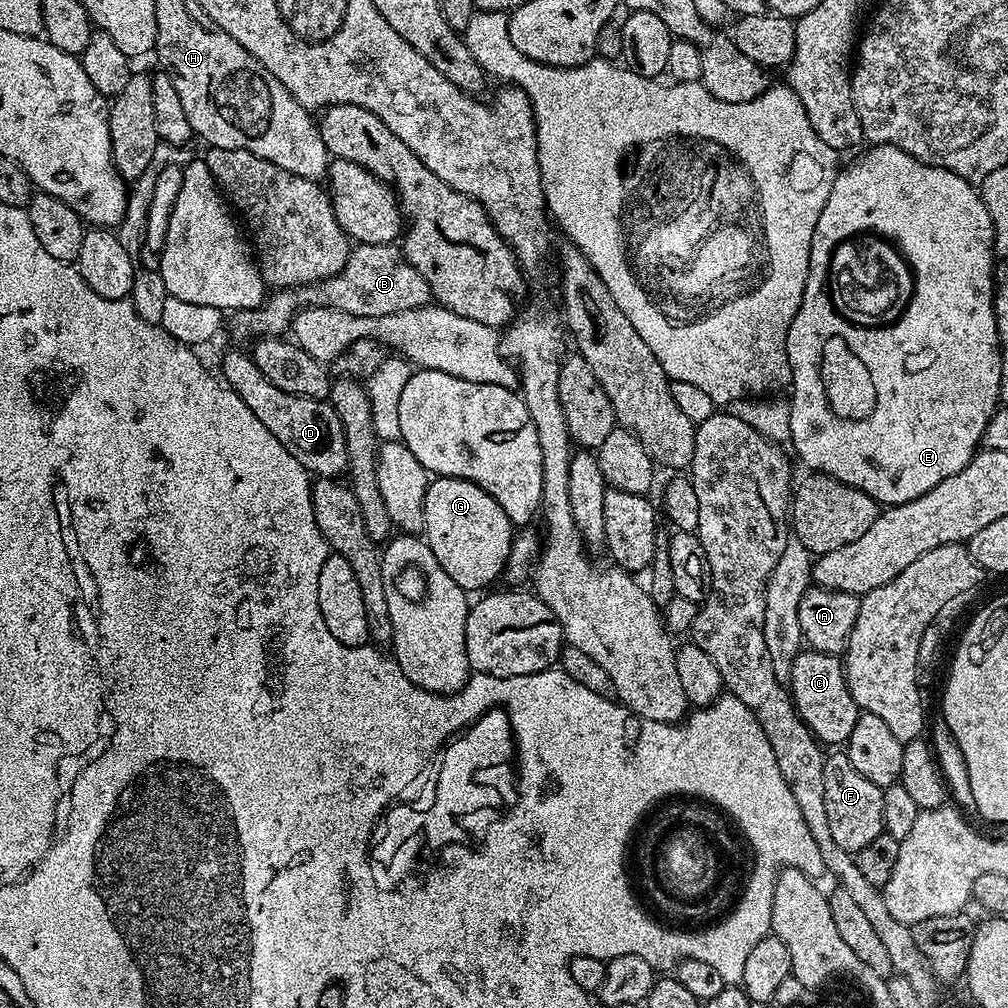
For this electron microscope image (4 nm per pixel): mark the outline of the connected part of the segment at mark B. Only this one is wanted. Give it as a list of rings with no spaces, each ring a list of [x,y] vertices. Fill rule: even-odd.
[[[395,243],[390,244],[356,244],[348,253],[348,261],[342,265],[340,272],[333,276],[327,276],[324,280],[318,280],[298,288],[282,288],[273,291],[267,297],[266,303],[258,308],[247,308],[245,312],[236,312],[232,320],[232,336],[236,340],[255,341],[261,336],[280,336],[291,325],[292,317],[301,308],[315,306],[317,308],[333,308],[342,310],[346,314],[358,314],[359,316],[381,316],[382,314],[398,314],[402,310],[414,310],[415,308],[429,307],[432,300],[430,286],[426,286],[426,278],[410,266],[410,262],[404,259],[404,253]]]

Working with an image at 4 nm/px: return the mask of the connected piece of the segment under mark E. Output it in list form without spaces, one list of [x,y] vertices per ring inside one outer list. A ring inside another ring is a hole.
[[[877,144],[867,150],[869,152],[861,151],[861,156],[853,164],[845,168],[843,165],[837,171],[830,198],[826,198],[826,206],[822,206],[822,214],[818,214],[818,226],[814,226],[806,290],[787,338],[788,361],[792,367],[790,448],[800,455],[805,469],[825,472],[870,494],[877,504],[891,506],[922,498],[926,490],[934,490],[938,482],[965,468],[981,447],[986,426],[1001,403],[1000,339],[994,303],[996,231],[990,210],[984,205],[984,197],[967,180],[958,178],[958,174],[924,164],[892,144]]]

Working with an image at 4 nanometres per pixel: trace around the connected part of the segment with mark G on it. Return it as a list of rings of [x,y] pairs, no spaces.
[[[442,476],[433,479],[426,490],[423,535],[430,550],[434,550],[434,558],[438,558],[438,566],[442,566],[465,593],[473,594],[487,589],[492,586],[487,584],[505,575],[514,526],[510,518],[506,518],[506,510],[502,510],[486,490],[469,480]]]

